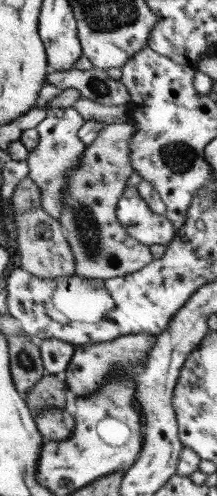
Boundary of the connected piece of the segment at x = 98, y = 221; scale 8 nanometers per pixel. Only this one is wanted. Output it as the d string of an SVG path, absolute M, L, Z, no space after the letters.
M131 122L112 123L104 126L93 143L85 147L78 166L68 170L66 190L62 192L62 198L60 198L62 211L57 220L63 228L64 239L68 242L73 255L74 275L82 279L107 280L115 279L117 276L131 275L152 261L149 247L129 236L129 233L118 223L115 216L116 202L126 187L127 177L132 173L128 145L129 138L133 134L133 126Z

